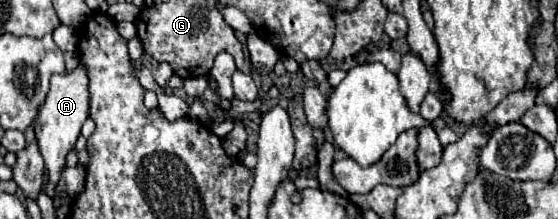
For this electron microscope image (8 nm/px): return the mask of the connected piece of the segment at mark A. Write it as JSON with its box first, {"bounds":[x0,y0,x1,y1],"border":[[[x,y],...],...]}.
{"bounds":[34,65,90,197],"border":[[[78,65],[74,71],[66,71],[50,79],[50,93],[46,95],[46,101],[40,107],[38,117],[34,121],[34,133],[42,149],[44,165],[50,175],[50,183],[46,189],[50,197],[54,197],[54,181],[58,181],[64,169],[64,157],[68,155],[68,151],[74,149],[74,143],[80,135],[80,127],[88,119],[88,109],[90,109],[90,91],[88,91],[88,73],[84,65]]]}

